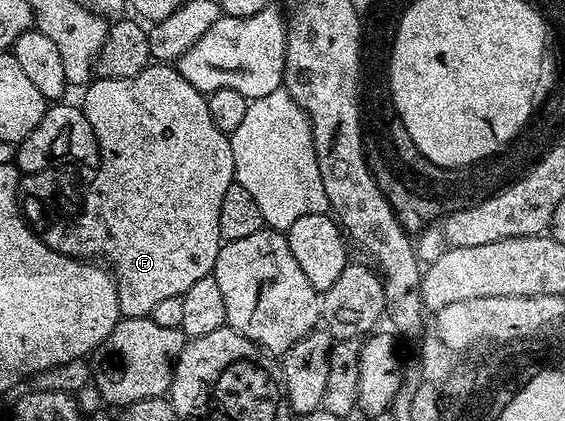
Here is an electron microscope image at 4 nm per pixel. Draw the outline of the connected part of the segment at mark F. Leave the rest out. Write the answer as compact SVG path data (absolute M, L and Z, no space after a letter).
M168 62L149 63L148 67L130 78L93 79L82 93L84 93L82 107L86 118L90 118L90 126L94 126L94 138L100 147L98 167L95 169L96 177L93 178L92 185L87 185L86 188L88 216L84 216L84 228L80 228L80 232L84 232L84 248L92 244L96 252L104 252L103 263L110 269L116 282L121 317L148 316L154 310L154 306L158 306L158 302L165 298L183 296L186 290L190 290L190 286L194 286L194 282L198 282L198 278L212 275L212 268L216 264L222 243L218 214L222 210L222 198L226 198L226 190L230 190L236 178L232 142L225 132L214 126L214 118L210 118L207 95L190 86L190 82L186 82L186 78L182 78L179 70Z

